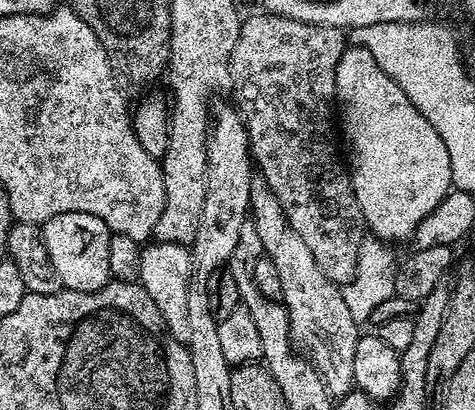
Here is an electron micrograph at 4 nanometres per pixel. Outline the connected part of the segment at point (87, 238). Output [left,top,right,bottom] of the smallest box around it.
[42,214,114,292]

